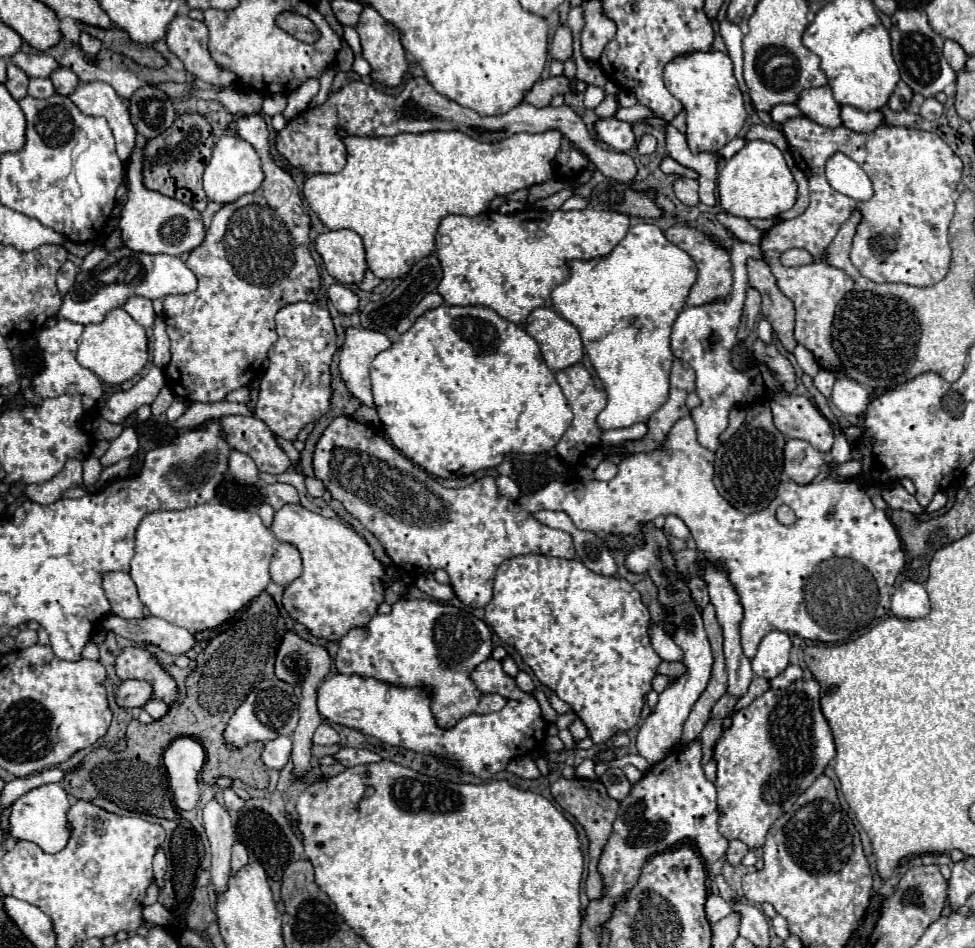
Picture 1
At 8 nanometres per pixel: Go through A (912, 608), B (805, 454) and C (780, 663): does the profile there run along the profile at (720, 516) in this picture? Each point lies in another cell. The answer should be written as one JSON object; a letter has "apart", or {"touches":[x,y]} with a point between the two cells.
{"A":{"touches":[890,600]},"B":{"touches":[801,483]},"C":{"touches":[765,635]}}

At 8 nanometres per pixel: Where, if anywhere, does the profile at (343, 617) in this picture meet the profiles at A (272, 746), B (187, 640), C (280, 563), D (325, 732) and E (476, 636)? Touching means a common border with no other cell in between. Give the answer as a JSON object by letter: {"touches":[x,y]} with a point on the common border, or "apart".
{"A":"apart","B":"apart","C":{"touches":[301,561]},"D":"apart","E":{"touches":[357,626]}}

